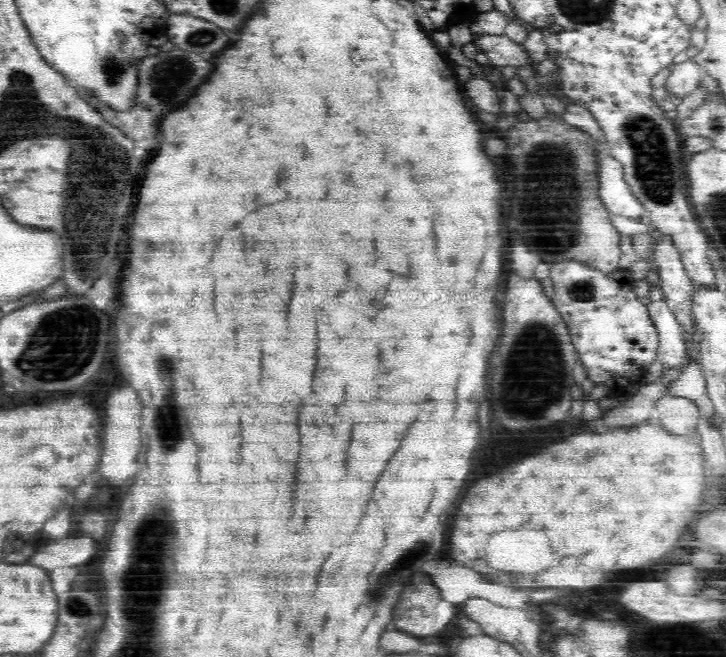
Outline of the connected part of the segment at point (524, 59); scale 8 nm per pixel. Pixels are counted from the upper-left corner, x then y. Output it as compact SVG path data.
M482 35L474 44L489 58L490 64L494 66L514 66L514 68L538 68L538 63L528 55L528 50L523 43L516 42L506 35Z

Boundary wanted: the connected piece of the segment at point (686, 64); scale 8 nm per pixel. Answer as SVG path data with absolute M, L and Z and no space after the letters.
M686 55L669 66L665 89L670 96L684 98L698 88L698 80L702 78L702 67L692 62Z

